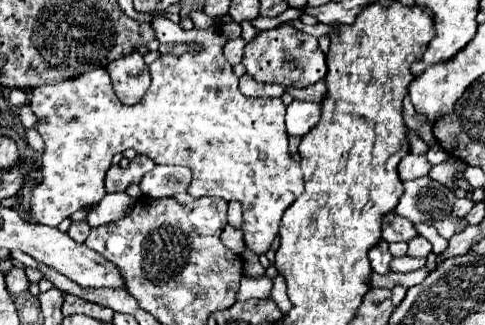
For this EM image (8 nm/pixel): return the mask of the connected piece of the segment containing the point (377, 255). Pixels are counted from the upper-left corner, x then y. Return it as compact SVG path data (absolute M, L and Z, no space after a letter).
M380 241L376 247L372 247L368 257L370 257L370 263L372 263L374 273L378 273L378 275L388 275L388 273L392 273L390 261L392 261L394 257L390 255L386 241Z

